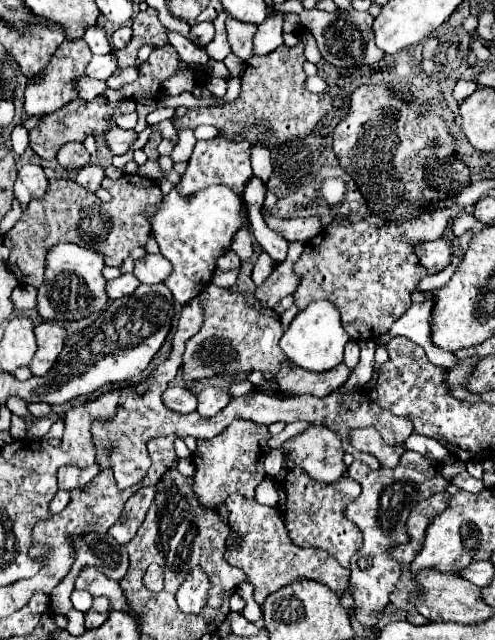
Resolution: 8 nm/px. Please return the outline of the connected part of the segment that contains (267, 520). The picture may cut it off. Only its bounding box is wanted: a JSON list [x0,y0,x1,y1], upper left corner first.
[225,493,351,605]

